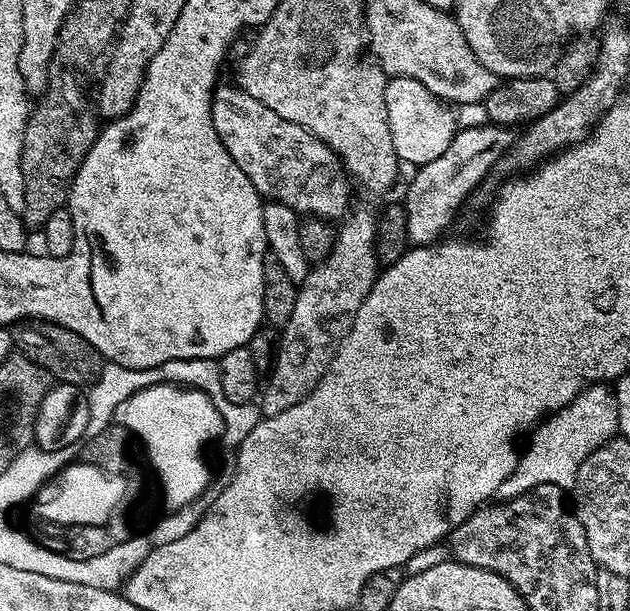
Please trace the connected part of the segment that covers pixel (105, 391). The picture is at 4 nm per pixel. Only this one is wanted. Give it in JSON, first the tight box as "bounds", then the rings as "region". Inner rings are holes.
{"bounds":[87,359,262,449],"region":[[[182,359],[181,361],[167,361],[153,369],[127,369],[121,365],[108,363],[105,364],[102,375],[98,378],[95,385],[91,386],[90,392],[87,394],[88,406],[90,407],[88,431],[98,433],[104,427],[104,423],[108,421],[108,417],[110,417],[112,409],[116,407],[116,403],[122,401],[130,391],[134,391],[134,389],[138,389],[142,385],[150,385],[150,383],[162,383],[162,379],[194,381],[196,385],[210,385],[210,387],[204,389],[204,393],[212,393],[210,397],[216,399],[220,411],[224,411],[228,415],[230,431],[228,431],[226,443],[230,443],[235,449],[239,449],[242,439],[246,439],[246,435],[250,435],[250,431],[254,431],[254,427],[262,420],[262,410],[259,404],[235,405],[230,403],[230,399],[226,399],[226,395],[222,391],[222,383],[220,382],[220,370],[215,360]]]}

